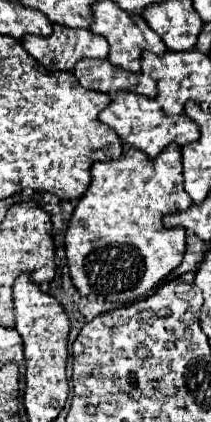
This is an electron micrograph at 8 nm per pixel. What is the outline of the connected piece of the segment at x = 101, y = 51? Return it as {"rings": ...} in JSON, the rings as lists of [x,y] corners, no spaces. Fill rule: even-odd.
{"rings":[[[53,25],[49,37],[27,35],[21,43],[39,65],[51,71],[71,71],[79,59],[105,59],[109,51],[105,37],[95,35],[89,29],[67,29],[61,25]]]}

